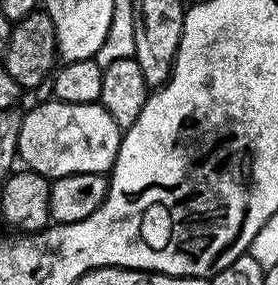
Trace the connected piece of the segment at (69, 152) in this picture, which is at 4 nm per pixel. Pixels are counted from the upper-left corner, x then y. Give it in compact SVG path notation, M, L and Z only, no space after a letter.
M44 100L22 120L18 158L27 169L55 180L71 174L107 175L120 151L122 127L99 104L66 104Z

